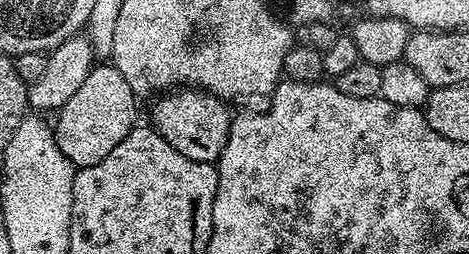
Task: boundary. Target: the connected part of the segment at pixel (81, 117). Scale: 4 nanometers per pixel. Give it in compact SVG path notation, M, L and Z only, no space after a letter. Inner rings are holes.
M111 63L93 64L86 79L82 79L78 91L74 91L74 95L70 95L70 99L66 99L66 103L55 114L56 146L76 169L85 169L94 163L102 163L102 159L106 159L106 155L110 155L110 151L114 151L114 147L118 147L118 143L122 143L122 139L126 139L126 135L137 124L136 101L138 94L132 90L130 83L126 83L126 79L122 79L120 72Z

